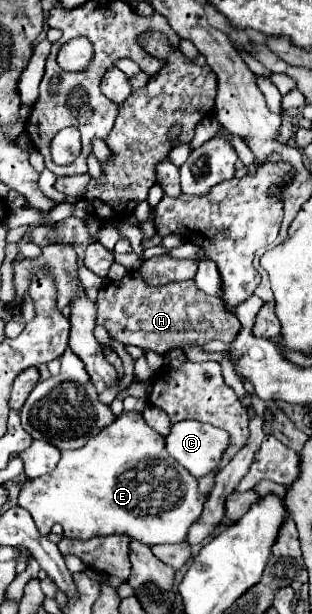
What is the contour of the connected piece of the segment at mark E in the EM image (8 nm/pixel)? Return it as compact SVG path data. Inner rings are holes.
M121 411L115 421L101 429L85 447L75 451L63 451L61 461L53 473L27 479L19 505L31 513L37 529L47 535L55 523L63 525L63 531L71 539L93 539L103 535L129 535L145 545L159 543L183 543L189 527L199 519L207 497L197 491L197 481L177 465L177 461L165 451L163 437L153 431L139 411Z

